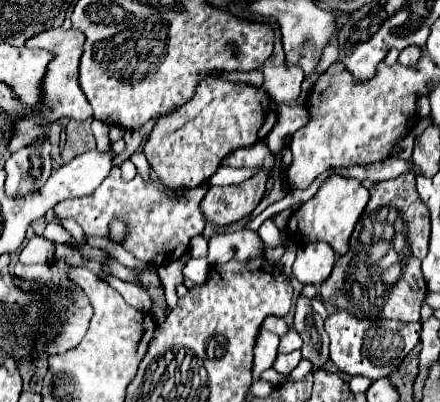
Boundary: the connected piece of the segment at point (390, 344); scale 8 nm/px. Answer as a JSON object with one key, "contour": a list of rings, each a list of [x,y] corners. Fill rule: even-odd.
{"contour":[[[336,311],[326,319],[326,333],[330,337],[330,359],[348,375],[364,375],[372,381],[388,377],[396,371],[400,361],[420,341],[420,323],[402,321],[360,321],[346,311]]]}

